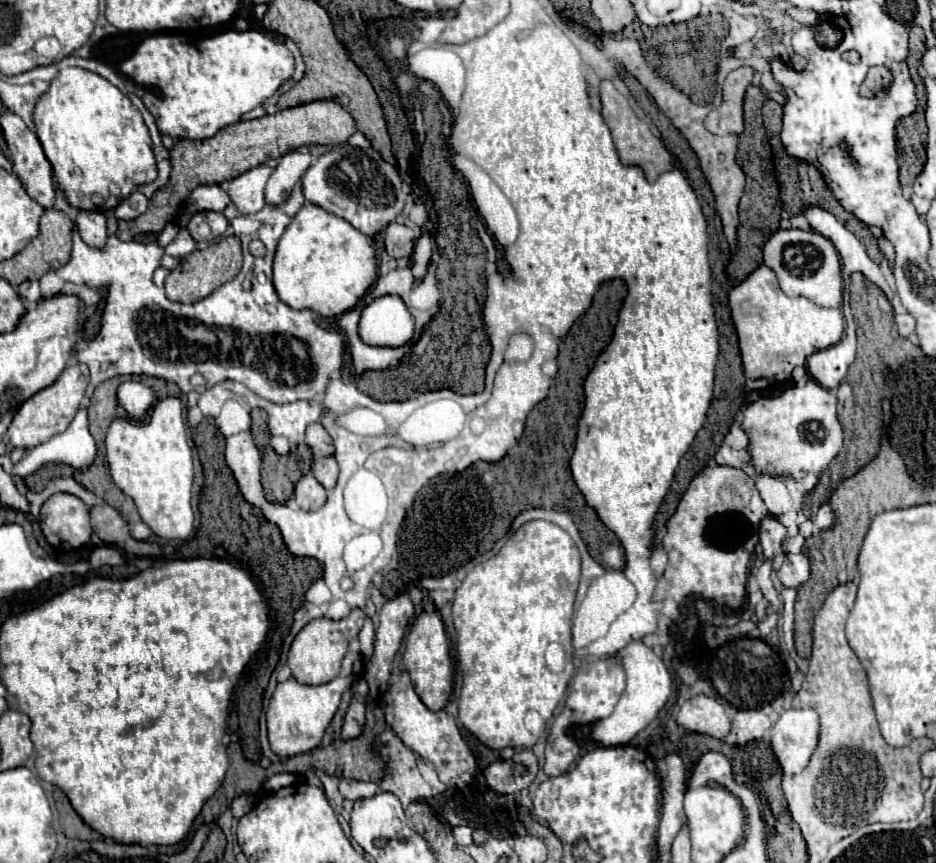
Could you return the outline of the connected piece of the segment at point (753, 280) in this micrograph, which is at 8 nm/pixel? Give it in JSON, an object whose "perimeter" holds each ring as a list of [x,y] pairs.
{"perimeter":[[[760,265],[752,275],[736,285],[728,297],[740,341],[746,387],[750,389],[766,389],[774,383],[788,381],[794,367],[804,365],[812,353],[836,345],[844,335],[841,309],[824,309],[804,297],[790,299],[782,293],[776,273],[766,265]]]}

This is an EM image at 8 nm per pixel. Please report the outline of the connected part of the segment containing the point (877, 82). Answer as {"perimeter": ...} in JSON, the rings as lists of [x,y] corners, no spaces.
{"perimeter":[[[870,67],[868,69],[868,75],[862,83],[864,87],[864,93],[868,93],[868,97],[872,97],[882,85],[888,85],[890,83],[890,71],[886,67]]]}

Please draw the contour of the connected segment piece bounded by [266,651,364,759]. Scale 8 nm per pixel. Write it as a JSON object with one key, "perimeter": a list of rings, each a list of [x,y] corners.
{"perimeter":[[[350,651],[344,657],[342,673],[324,685],[304,685],[304,683],[298,683],[296,679],[278,683],[278,687],[270,699],[270,705],[268,705],[268,713],[266,713],[272,751],[278,757],[288,759],[288,757],[294,757],[298,753],[306,753],[306,751],[312,751],[314,747],[318,747],[326,727],[330,725],[330,721],[340,705],[342,693],[346,689],[350,689],[350,685],[352,685],[352,673],[362,673],[362,669],[364,669],[362,655]]]}

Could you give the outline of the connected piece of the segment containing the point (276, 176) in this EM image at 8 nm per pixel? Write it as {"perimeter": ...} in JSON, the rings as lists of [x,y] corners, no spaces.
{"perimeter":[[[306,149],[290,151],[284,157],[280,157],[276,171],[270,175],[270,181],[266,185],[266,201],[268,203],[282,203],[288,193],[292,191],[294,183],[300,181],[308,165],[312,163],[312,155]]]}

